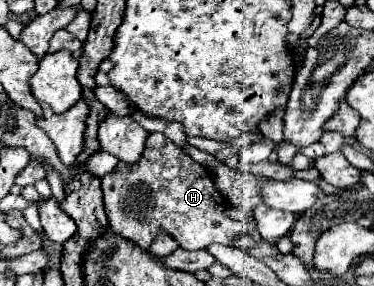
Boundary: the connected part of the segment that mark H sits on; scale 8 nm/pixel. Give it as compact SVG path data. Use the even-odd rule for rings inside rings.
M151 133L145 143L145 153L137 165L125 165L119 163L111 173L107 173L101 179L101 189L103 189L103 201L107 207L107 217L109 225L113 227L115 233L125 235L125 239L135 241L137 245L149 249L153 237L165 229L171 233L181 247L185 249L207 249L213 243L235 247L237 241L237 219L231 219L227 211L227 199L221 195L211 171L199 163L195 163L183 149L173 145L163 133Z

